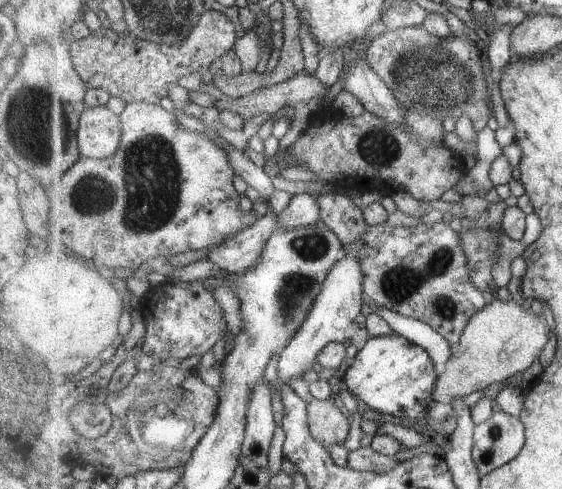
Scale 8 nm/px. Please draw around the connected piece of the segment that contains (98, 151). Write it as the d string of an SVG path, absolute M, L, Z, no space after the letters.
M90 102L89 108L81 116L77 130L77 143L81 157L97 160L113 157L121 146L121 140L123 140L123 120L121 120L120 114L114 114L113 111L103 106L95 106L93 102Z

